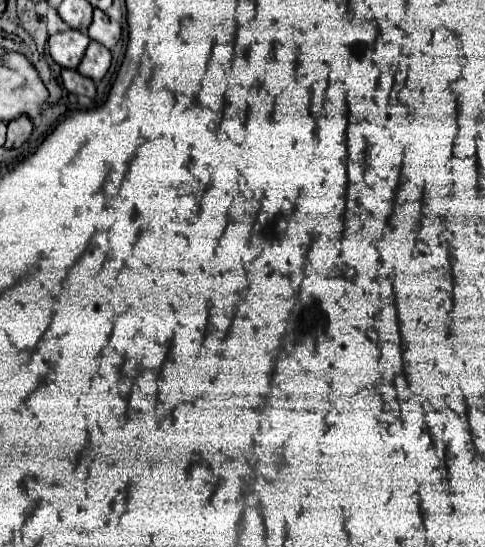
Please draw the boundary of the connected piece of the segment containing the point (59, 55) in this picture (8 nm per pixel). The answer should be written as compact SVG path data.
M65 30L49 36L49 54L61 68L75 70L91 38L79 30Z

